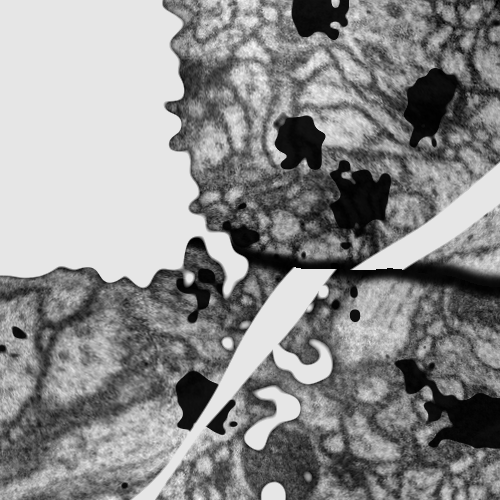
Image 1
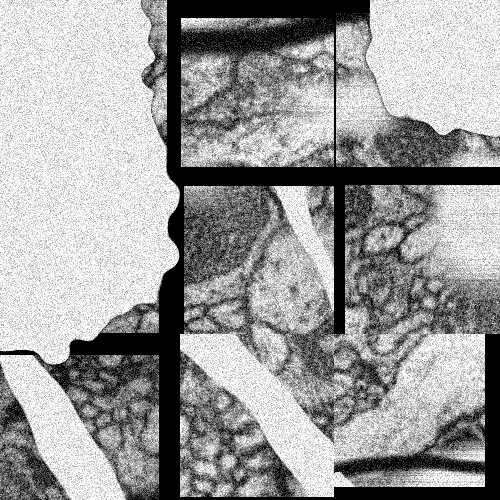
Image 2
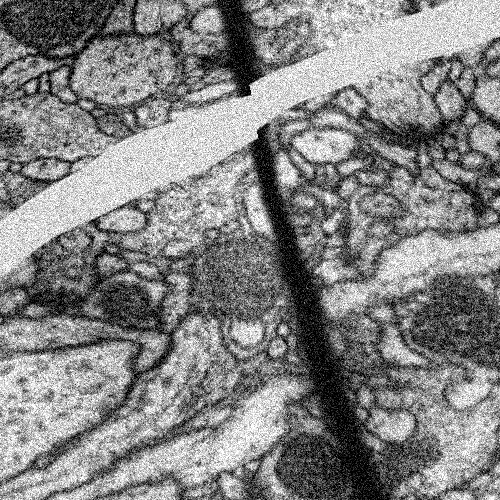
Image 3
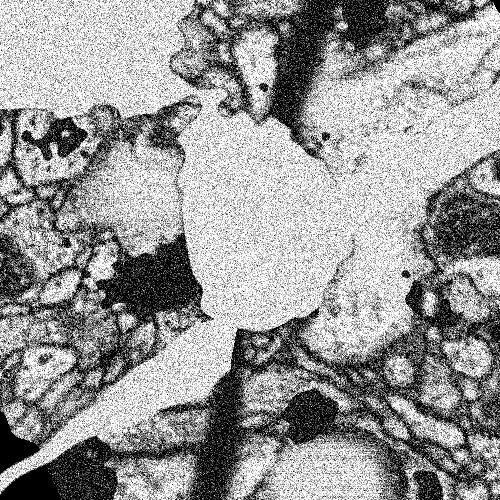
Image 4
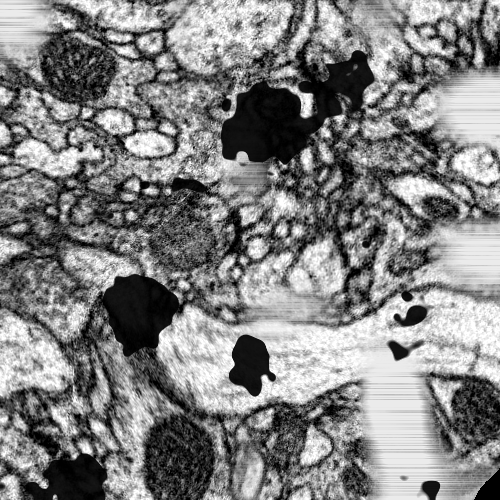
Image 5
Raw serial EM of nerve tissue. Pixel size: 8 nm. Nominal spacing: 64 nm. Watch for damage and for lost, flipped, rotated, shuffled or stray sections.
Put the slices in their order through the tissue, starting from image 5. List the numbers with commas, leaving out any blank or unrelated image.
5, 2, 4, 1, 3

